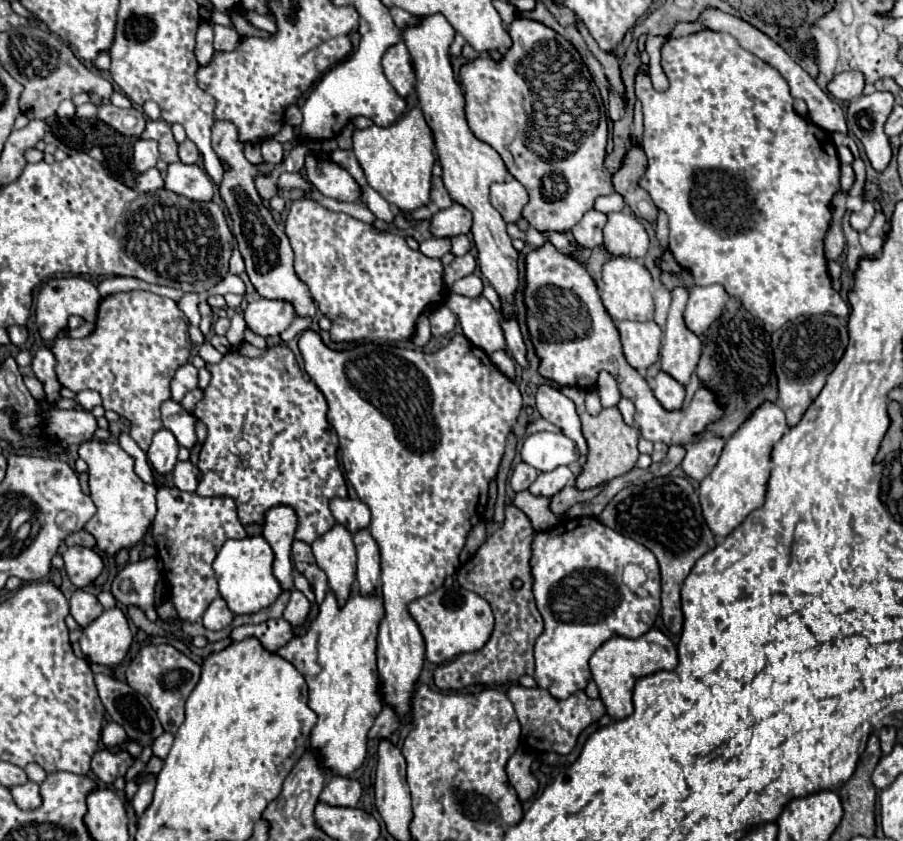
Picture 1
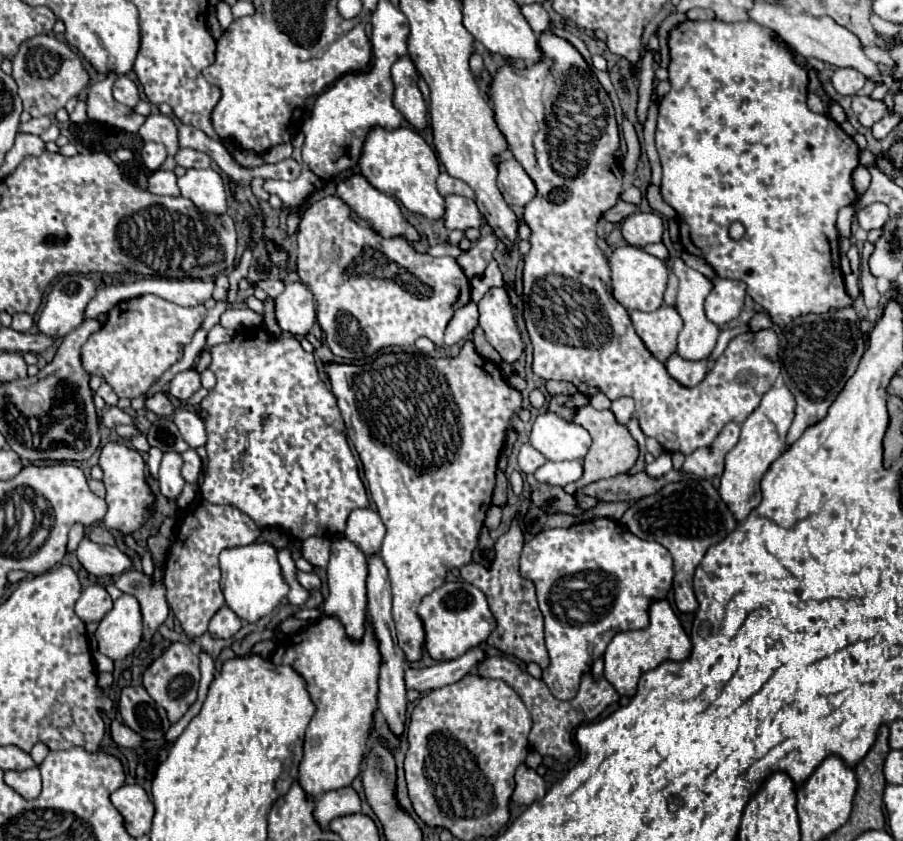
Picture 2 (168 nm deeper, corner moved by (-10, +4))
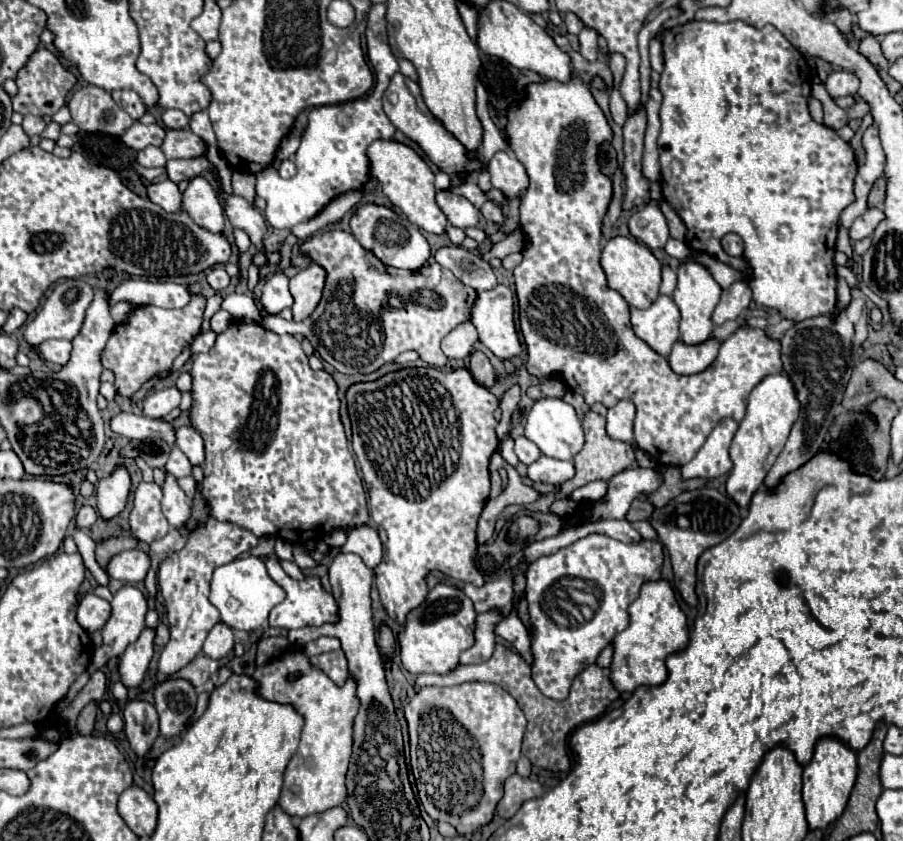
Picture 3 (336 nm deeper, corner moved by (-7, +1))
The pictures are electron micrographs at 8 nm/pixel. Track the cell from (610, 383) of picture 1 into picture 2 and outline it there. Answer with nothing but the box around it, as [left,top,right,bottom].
[610,397,634,425]

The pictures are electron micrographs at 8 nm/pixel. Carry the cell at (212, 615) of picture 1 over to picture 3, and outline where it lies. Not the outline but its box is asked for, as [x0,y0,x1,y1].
[203,622,233,660]

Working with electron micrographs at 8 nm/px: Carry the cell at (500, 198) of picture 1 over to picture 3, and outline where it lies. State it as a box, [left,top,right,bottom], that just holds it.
[487,150,529,200]

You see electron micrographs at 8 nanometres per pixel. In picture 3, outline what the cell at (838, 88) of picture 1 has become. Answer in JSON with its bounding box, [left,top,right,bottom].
[825,70,859,98]

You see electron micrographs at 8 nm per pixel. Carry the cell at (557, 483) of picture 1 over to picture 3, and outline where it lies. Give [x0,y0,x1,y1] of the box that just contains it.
[529,454,575,486]

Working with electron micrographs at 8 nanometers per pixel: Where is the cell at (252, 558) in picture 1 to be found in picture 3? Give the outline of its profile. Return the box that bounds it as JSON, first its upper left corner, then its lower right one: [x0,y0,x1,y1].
[209,556,285,632]

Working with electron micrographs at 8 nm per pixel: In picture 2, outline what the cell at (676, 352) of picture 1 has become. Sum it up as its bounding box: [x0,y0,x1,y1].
[672,251,718,361]

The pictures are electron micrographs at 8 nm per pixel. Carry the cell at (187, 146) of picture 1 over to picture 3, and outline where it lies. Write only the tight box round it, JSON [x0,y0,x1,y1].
[167,158,209,184]

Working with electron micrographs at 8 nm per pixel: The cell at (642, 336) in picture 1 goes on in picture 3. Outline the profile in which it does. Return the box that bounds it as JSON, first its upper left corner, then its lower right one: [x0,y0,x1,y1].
[631,296,679,356]

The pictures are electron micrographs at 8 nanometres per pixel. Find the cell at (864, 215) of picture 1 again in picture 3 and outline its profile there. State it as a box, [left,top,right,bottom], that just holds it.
[849,208,883,242]

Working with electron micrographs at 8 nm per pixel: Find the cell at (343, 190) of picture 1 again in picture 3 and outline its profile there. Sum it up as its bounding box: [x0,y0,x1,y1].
[349,204,431,272]

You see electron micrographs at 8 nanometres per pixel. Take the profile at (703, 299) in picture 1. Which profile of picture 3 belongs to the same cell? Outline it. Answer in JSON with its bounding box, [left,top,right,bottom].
[713,282,751,326]

